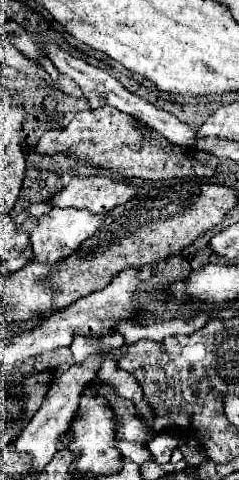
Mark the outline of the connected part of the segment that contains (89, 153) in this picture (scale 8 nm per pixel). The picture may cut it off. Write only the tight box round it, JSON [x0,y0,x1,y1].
[35,106,219,180]

